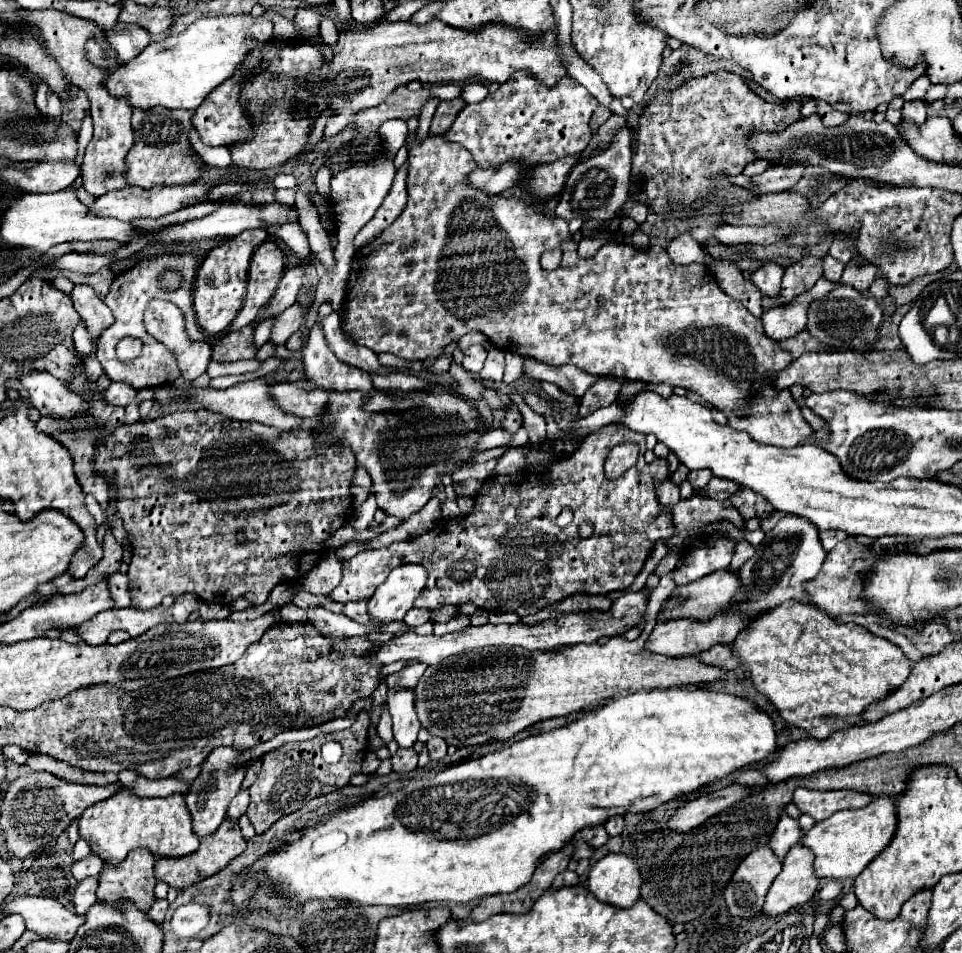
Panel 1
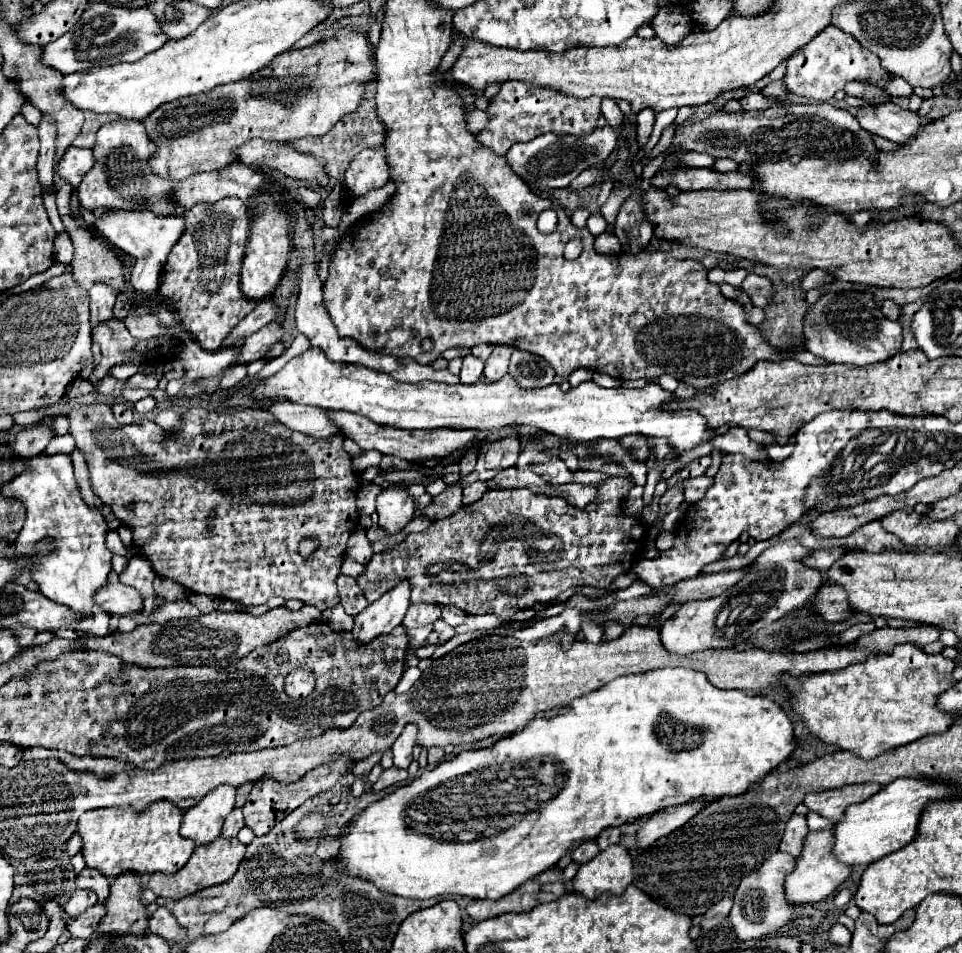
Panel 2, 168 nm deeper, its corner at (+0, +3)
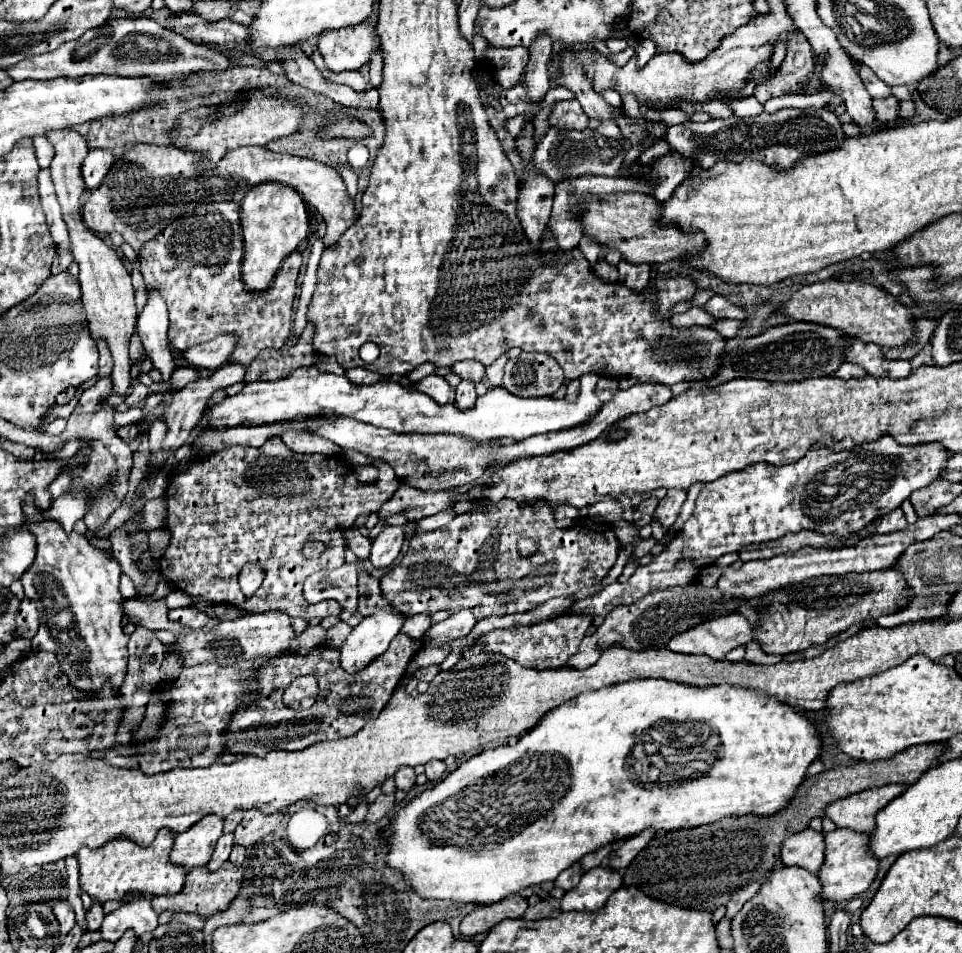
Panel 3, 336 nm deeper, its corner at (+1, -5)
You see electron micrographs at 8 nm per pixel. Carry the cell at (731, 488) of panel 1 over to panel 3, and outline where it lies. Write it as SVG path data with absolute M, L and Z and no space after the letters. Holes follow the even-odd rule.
M668 491L666 497L658 503L658 509L656 509L656 517L660 519L660 523L668 529L674 519L678 517L678 511L682 507L682 503L686 501L686 491Z

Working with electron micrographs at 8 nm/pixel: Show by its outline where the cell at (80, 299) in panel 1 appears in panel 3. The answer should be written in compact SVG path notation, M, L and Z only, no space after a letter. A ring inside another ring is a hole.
M102 377L94 383L94 387L86 389L72 411L68 425L62 433L62 439L102 439L114 435L114 405L106 403L106 397L114 395L114 387L110 387L110 379Z

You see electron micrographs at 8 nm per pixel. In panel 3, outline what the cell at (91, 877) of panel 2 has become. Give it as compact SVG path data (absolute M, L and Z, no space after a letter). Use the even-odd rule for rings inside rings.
M92 901L92 907L86 911L86 921L88 921L88 931L98 931L100 923L104 919L104 909L98 901Z

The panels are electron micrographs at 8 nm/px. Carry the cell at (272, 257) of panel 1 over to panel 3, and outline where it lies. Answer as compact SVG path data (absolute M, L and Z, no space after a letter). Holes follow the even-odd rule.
M262 183L246 193L240 211L242 237L244 237L244 259L242 259L242 281L250 293L262 293L274 281L282 261L296 251L300 241L308 235L308 213L302 197L286 185Z

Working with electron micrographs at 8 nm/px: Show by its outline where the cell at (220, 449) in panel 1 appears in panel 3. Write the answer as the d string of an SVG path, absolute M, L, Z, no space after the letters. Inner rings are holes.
M274 435L268 437L262 447L226 447L218 453L202 457L194 457L188 461L188 467L180 471L180 481L170 483L170 499L168 499L168 517L166 529L170 531L170 545L166 547L160 563L160 575L170 579L180 591L188 593L194 599L204 599L210 603L230 603L238 609L250 613L264 613L272 609L280 609L290 617L338 617L342 609L332 599L310 605L302 597L302 585L308 575L316 569L336 569L344 565L346 539L344 531L354 525L356 517L362 515L362 505L358 503L356 489L368 489L366 483L354 479L354 469L340 461L338 457L328 455L308 455L294 453L286 447L286 443ZM308 539L326 541L330 545L318 561L310 561L302 557L302 543ZM246 563L260 563L264 567L264 580L258 591L246 597L238 585L238 573Z

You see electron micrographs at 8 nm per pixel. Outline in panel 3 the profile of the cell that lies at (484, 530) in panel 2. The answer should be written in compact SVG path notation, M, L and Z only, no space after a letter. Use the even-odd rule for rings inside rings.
M502 499L494 507L478 507L478 511L468 511L458 515L452 523L436 531L418 531L412 537L410 547L402 561L390 569L380 579L382 597L394 605L394 609L404 615L432 615L434 611L446 609L450 613L458 613L468 609L476 615L476 619L484 619L490 615L510 615L510 613L526 613L548 599L568 597L578 591L578 587L598 585L600 579L610 571L620 553L620 543L614 533L594 533L592 525L574 525L568 529L556 526L555 508L544 501L531 505L519 506L510 503L510 499ZM530 537L538 543L538 549L530 557L522 557L518 553L518 539Z

